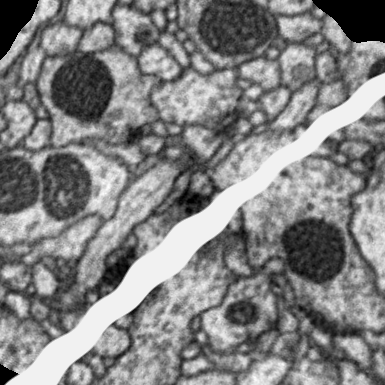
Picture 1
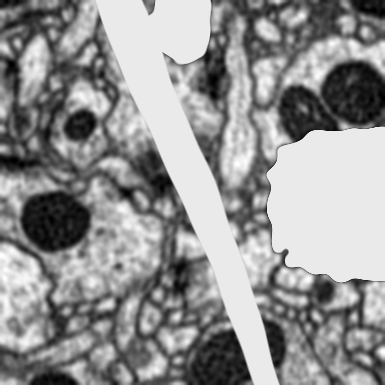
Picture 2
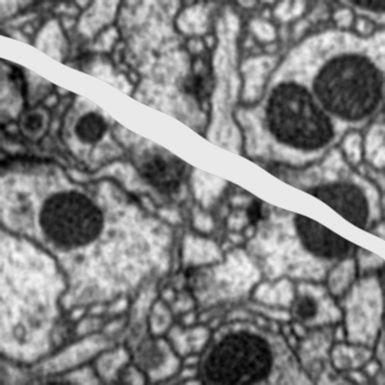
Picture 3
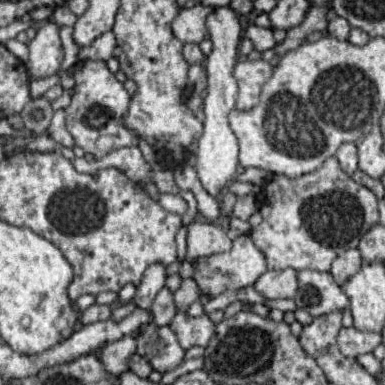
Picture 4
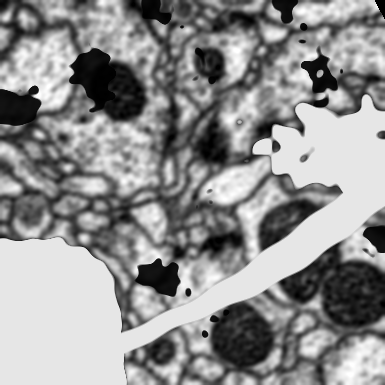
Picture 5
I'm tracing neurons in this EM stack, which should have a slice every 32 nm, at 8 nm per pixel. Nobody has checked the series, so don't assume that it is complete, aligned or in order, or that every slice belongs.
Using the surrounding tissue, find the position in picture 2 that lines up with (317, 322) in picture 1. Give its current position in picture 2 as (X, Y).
(12, 160)

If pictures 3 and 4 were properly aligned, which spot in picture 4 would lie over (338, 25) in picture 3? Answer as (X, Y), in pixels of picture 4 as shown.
(332, 36)

